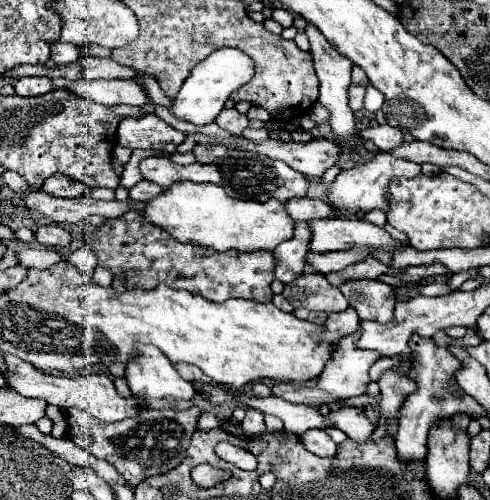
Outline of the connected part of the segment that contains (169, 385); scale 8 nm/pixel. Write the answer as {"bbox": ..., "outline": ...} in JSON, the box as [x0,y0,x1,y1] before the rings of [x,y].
{"bbox":[125,344,195,408],"outline":[[[137,344],[137,350],[141,352],[141,356],[137,356],[137,360],[129,360],[129,364],[125,366],[125,378],[129,382],[129,388],[135,396],[147,398],[151,408],[169,408],[169,404],[165,402],[165,398],[175,398],[175,400],[191,400],[195,396],[195,388],[191,382],[185,382],[177,370],[173,368],[173,364],[169,362],[169,358],[153,348],[153,346],[145,346],[145,344]]]}

